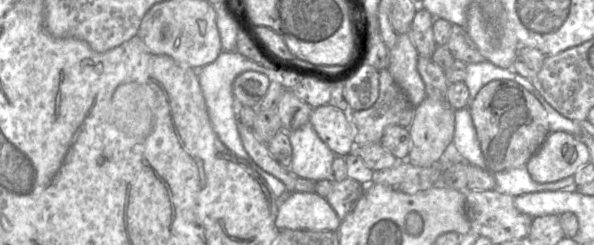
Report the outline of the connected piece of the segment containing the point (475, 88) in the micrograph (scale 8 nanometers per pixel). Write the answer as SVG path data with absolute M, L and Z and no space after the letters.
M485 60L480 63L467 64L466 77L464 83L469 90L469 104L473 102L479 90L487 83L493 80L513 80L523 86L537 100L542 103L541 100L545 100L543 96L539 95L534 89L531 79L525 78L515 72L494 65L493 63Z

